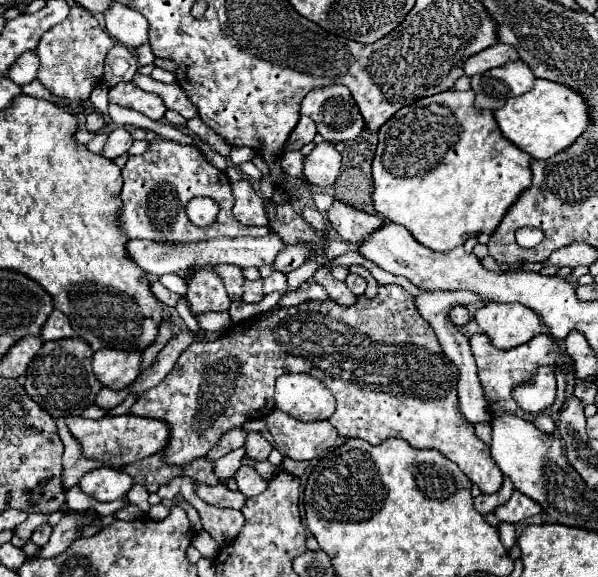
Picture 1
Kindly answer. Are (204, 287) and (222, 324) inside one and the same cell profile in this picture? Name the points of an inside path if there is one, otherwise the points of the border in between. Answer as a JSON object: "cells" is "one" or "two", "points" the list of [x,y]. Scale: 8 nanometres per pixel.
{"cells":"two","points":[[194,315],[202,315],[209,311],[228,312]]}

